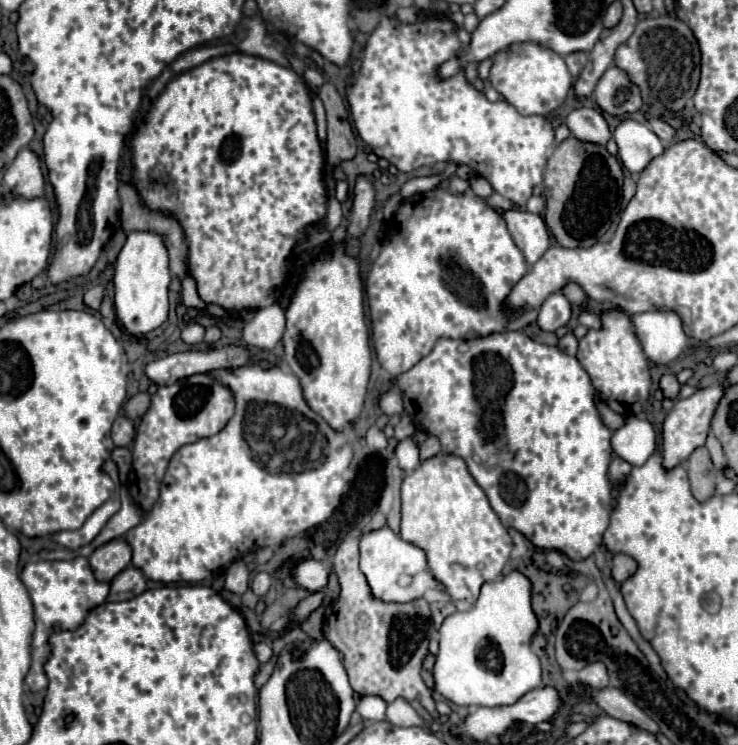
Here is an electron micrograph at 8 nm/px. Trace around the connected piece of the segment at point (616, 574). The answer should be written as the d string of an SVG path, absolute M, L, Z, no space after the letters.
M615 554L613 556L613 568L611 568L611 576L617 582L625 582L625 578L633 576L637 570L637 562L633 562L631 556L627 554Z

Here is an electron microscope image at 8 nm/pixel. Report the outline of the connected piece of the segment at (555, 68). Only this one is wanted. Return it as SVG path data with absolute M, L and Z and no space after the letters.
M523 42L517 46L509 46L505 50L499 50L493 56L493 68L491 68L489 80L503 94L503 98L517 108L521 116L553 112L563 104L573 82L563 56L553 54L553 50L545 50L533 42Z

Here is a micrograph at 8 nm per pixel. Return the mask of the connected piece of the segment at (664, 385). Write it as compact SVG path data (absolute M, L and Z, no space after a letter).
M663 374L663 378L661 378L659 386L661 386L661 390L663 390L665 398L669 398L669 400L677 400L679 390L681 390L681 384L677 382L677 378L675 378L673 374Z

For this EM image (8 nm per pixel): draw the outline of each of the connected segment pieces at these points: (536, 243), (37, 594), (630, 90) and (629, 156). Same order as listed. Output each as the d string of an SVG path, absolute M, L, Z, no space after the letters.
M517 208L505 212L505 220L515 244L525 254L525 262L533 266L551 246L551 234L545 220L537 214Z
M77 556L71 560L55 560L55 562L31 562L23 568L21 580L25 588L29 590L29 596L33 600L33 610L35 610L35 630L33 630L33 642L31 642L31 668L27 672L27 686L31 692L39 692L47 688L47 674L43 670L47 658L51 656L51 644L49 638L55 630L77 630L87 614L105 602L109 594L109 584L97 582L93 578L93 572L89 568L87 558Z
M611 66L595 86L595 102L609 116L633 114L641 108L641 92L623 70Z
M625 118L613 132L619 146L619 160L629 172L641 174L647 164L665 152L661 138L643 122Z

